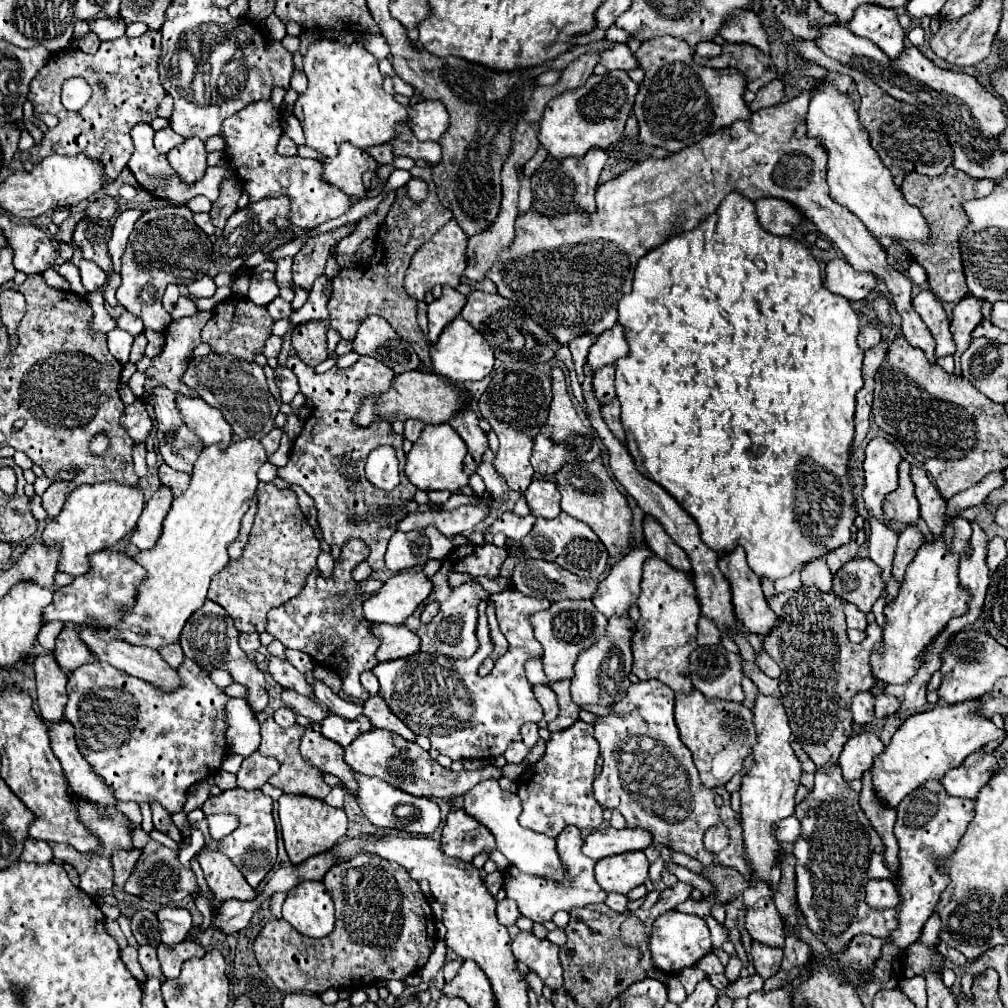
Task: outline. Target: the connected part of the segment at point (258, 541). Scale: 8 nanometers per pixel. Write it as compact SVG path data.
M259 482L257 514L245 552L239 560L231 560L223 572L213 576L209 598L227 610L239 632L265 632L269 610L285 604L303 590L307 576L317 570L319 554L319 540L299 508L297 494Z

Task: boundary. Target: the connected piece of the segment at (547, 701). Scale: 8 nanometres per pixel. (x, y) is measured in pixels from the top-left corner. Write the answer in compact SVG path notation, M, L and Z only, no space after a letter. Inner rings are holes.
M545 684L533 686L533 692L535 692L535 698L541 702L541 706L543 706L543 710L545 710L545 720L551 722L551 720L557 716L557 712L559 712L555 692L553 692L549 686L545 686Z

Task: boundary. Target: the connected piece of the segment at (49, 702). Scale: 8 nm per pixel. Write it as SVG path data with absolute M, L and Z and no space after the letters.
M45 652L35 656L37 674L37 704L45 720L63 722L63 708L67 704L67 674L61 672L53 654Z

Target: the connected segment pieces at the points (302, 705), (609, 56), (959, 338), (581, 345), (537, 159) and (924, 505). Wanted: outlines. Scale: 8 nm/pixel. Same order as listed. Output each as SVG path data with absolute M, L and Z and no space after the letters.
M283 688L283 694L281 696L283 696L283 704L287 708L291 708L293 712L297 712L297 714L313 720L313 722L321 722L327 716L315 700L307 698L307 696L301 696L301 694L297 694L291 688Z
M611 44L609 48L601 50L599 62L607 68L607 70L631 70L637 68L637 60L633 56L633 52L629 50L627 44Z
M967 294L953 308L951 334L953 334L953 340L957 344L957 352L953 354L953 358L955 358L955 374L959 374L959 358L961 358L961 354L971 344L971 332L973 332L973 328L979 324L979 320L983 320L983 314L981 314L983 302L985 300Z
M579 336L579 340L571 340L571 344L569 344L569 350L571 350L571 354L573 354L575 372L577 372L579 382L583 382L583 378L585 378L583 368L585 368L587 352L589 352L589 348L591 348L593 342L595 342L595 340L591 340L591 336Z
M539 148L539 152L525 164L525 168L523 168L523 172L525 172L525 176L533 176L535 174L535 170L545 162L545 158L547 158L547 152L543 150L543 148Z
M911 466L911 480L915 484L915 496L919 500L921 508L921 518L927 522L931 534L941 534L943 532L943 522L945 522L945 508L947 502L941 498L937 492L935 484L927 476L927 472L919 466Z

